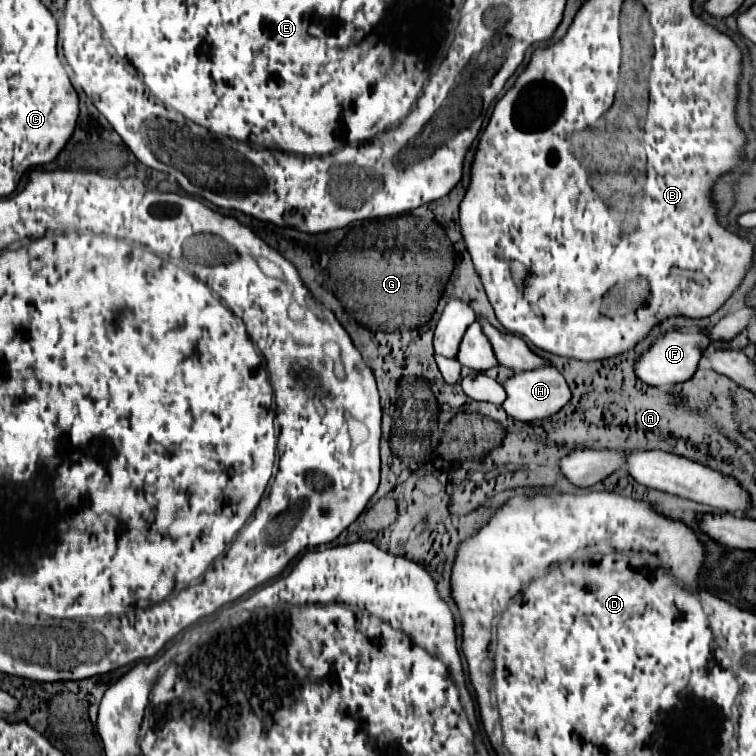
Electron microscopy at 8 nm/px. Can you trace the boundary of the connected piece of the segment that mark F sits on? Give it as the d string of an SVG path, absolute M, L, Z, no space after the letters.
M667 331L663 335L659 335L637 359L635 359L635 367L633 373L637 379L641 379L647 385L653 387L661 387L661 389L669 389L677 383L683 383L687 379L691 379L691 375L695 373L699 359L701 359L701 351L699 347L705 347L711 339L701 335L701 333L679 333L679 331Z

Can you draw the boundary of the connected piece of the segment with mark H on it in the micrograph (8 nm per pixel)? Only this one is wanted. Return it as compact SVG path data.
M551 365L541 369L531 369L525 373L515 373L505 379L503 389L507 393L507 399L501 403L501 407L509 417L517 421L535 421L535 419L551 417L571 399L571 391L565 383L565 377Z

